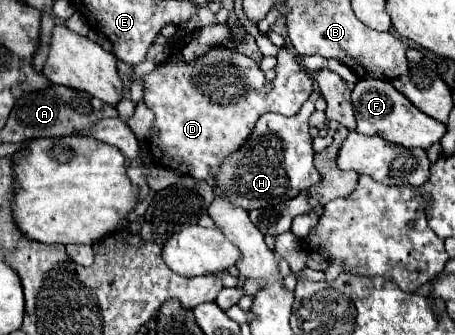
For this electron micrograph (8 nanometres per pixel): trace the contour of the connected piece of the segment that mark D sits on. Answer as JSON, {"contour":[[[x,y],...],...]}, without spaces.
{"contour":[[[213,46],[193,62],[185,62],[181,48],[173,48],[169,58],[151,74],[141,78],[145,104],[153,110],[155,122],[149,132],[151,154],[163,168],[207,180],[215,188],[215,174],[225,156],[239,150],[251,134],[257,118],[265,112],[293,116],[313,92],[309,74],[301,68],[296,53],[280,49],[282,58],[273,89],[267,94],[259,90],[269,82],[249,56],[225,46]]]}

